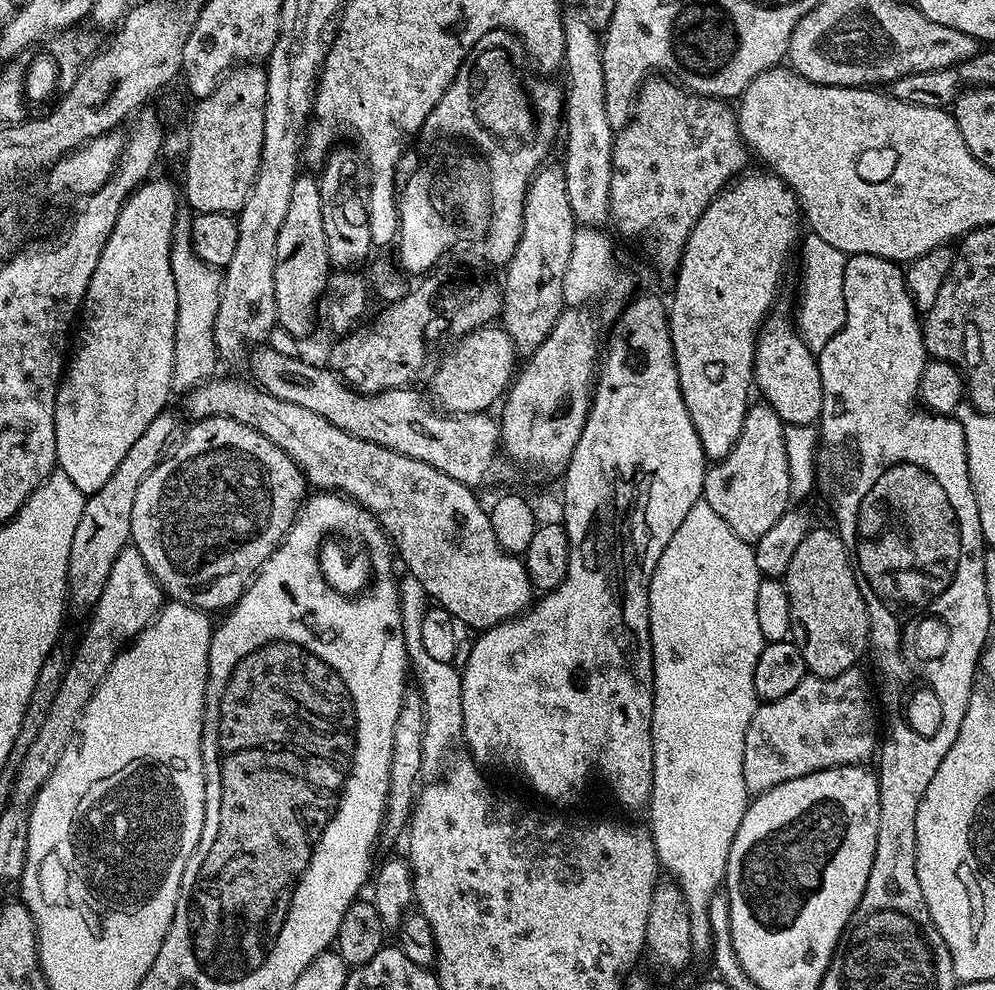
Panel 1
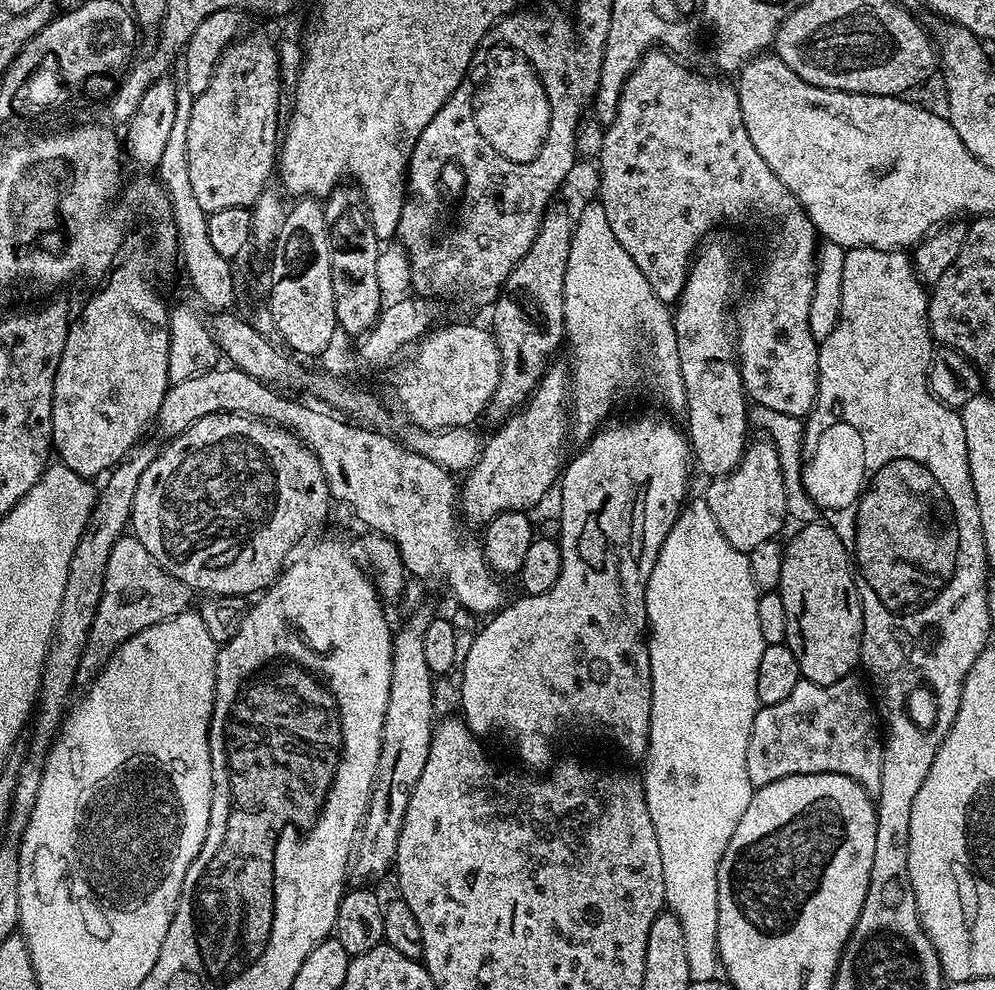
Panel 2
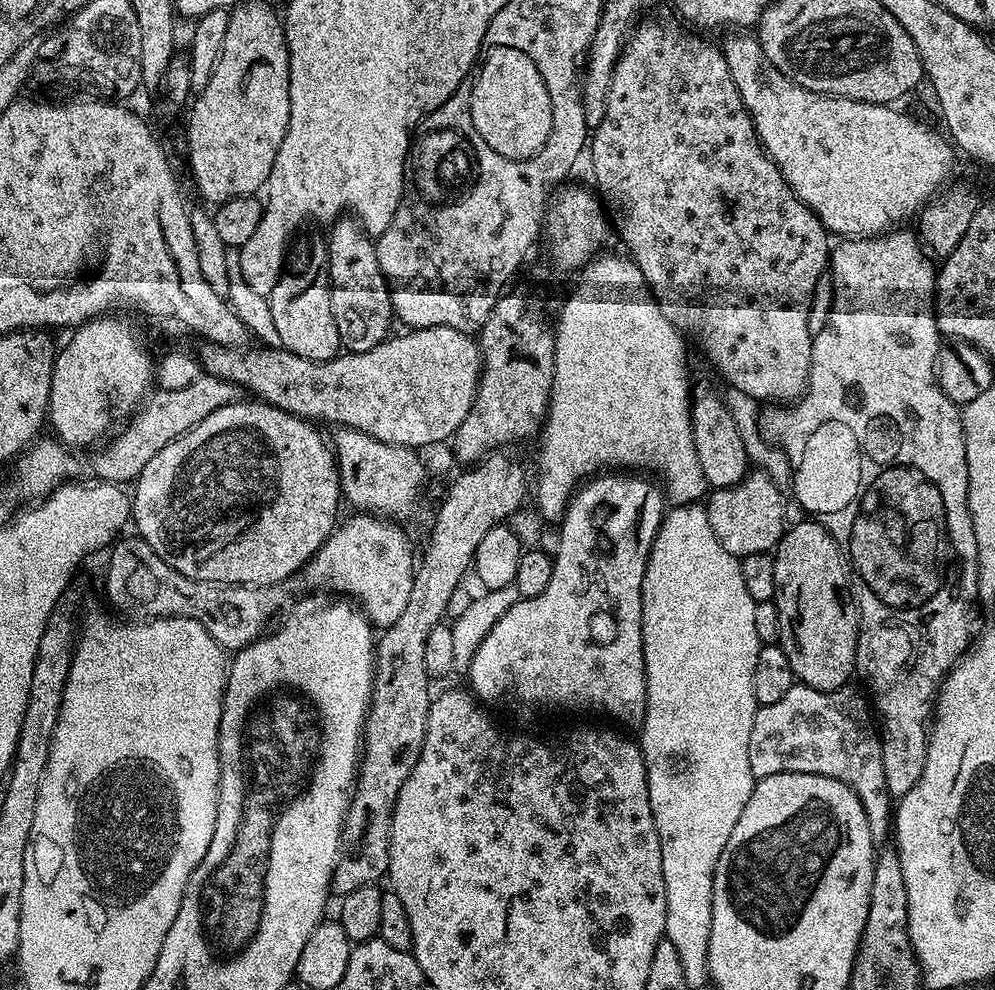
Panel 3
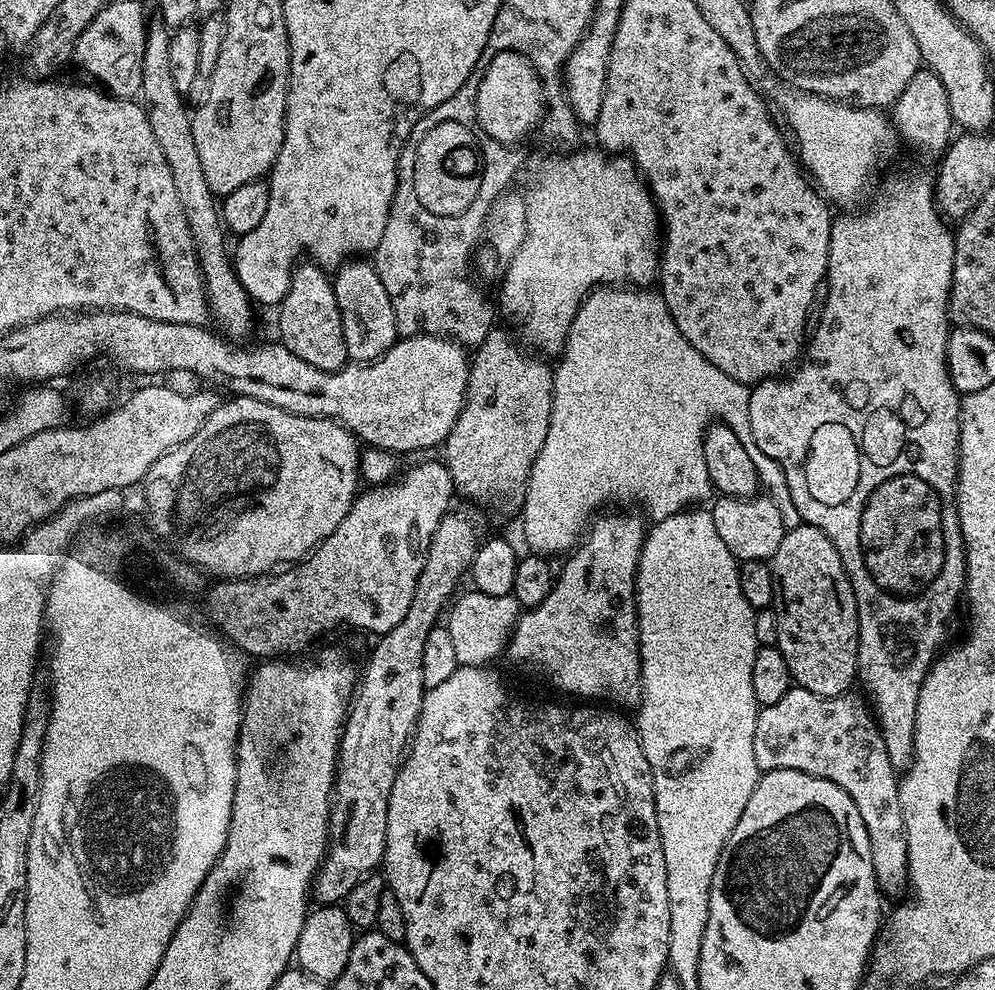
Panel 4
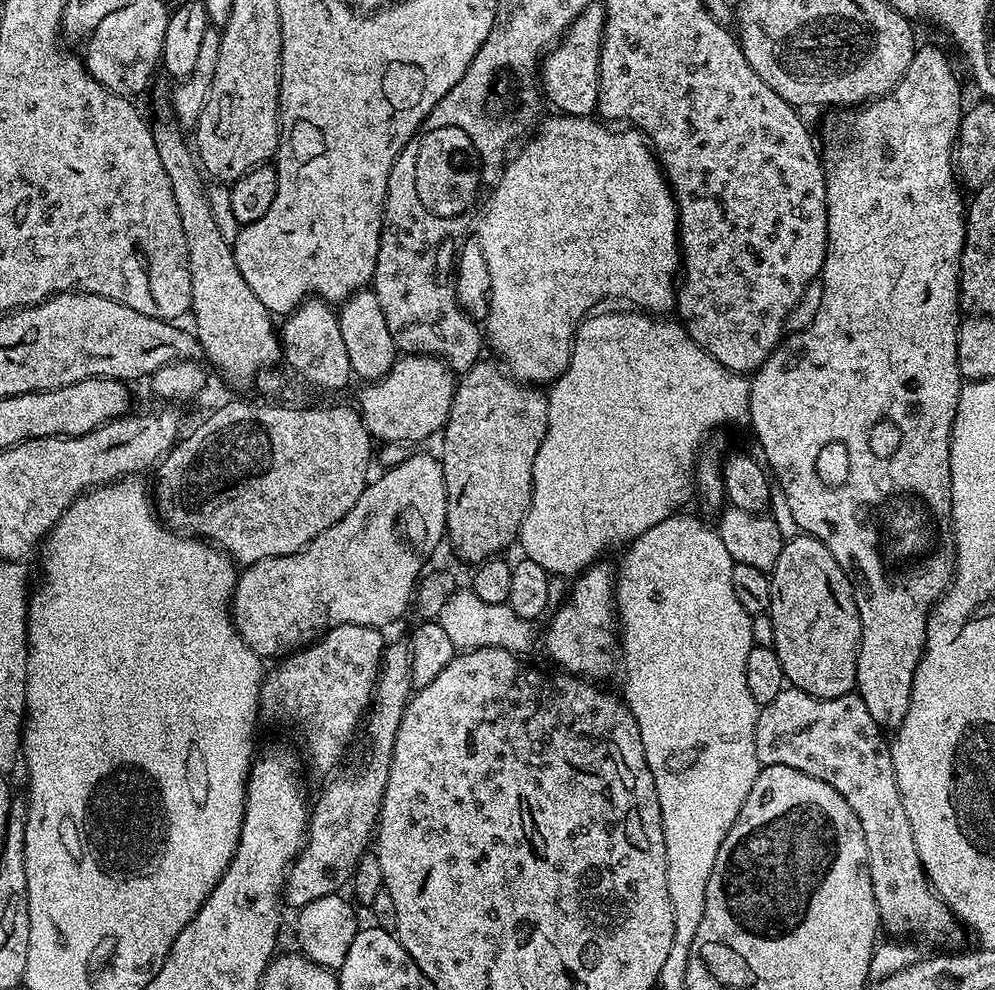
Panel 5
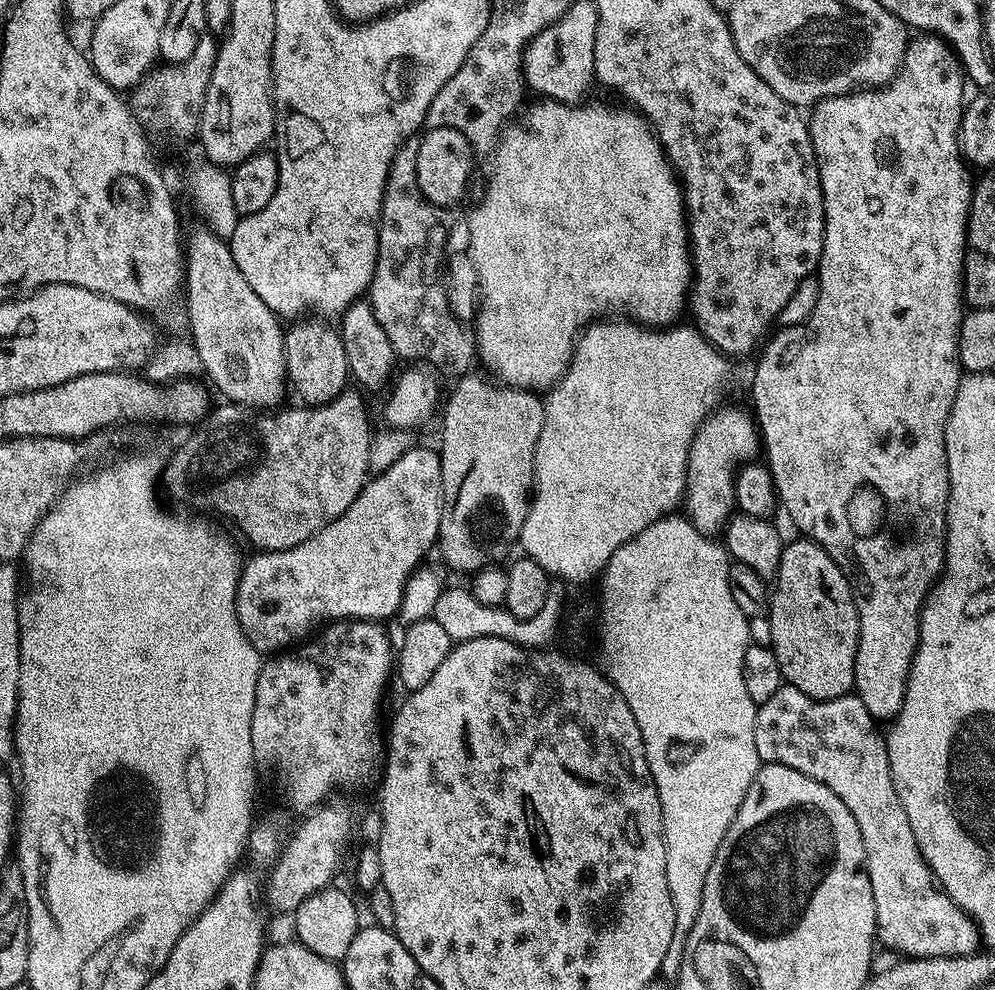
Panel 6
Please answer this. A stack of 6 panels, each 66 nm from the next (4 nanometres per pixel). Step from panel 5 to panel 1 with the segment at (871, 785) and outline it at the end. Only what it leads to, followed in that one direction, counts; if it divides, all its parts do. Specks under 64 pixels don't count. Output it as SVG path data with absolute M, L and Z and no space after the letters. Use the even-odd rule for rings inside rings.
M859 667L846 670L842 674L838 674L834 678L818 678L811 674L805 675L802 682L798 682L798 686L794 686L794 690L790 690L790 694L786 694L786 698L778 698L771 702L764 702L759 705L754 714L754 718L750 718L750 726L746 730L746 746L742 754L742 778L746 778L746 786L749 793L759 794L770 790L774 786L778 786L782 782L790 782L799 776L805 776L811 772L817 772L823 768L837 768L843 764L864 764L868 759L875 757L878 752L878 732L876 736L876 708L872 705L872 700L868 697L868 680L860 673Z

